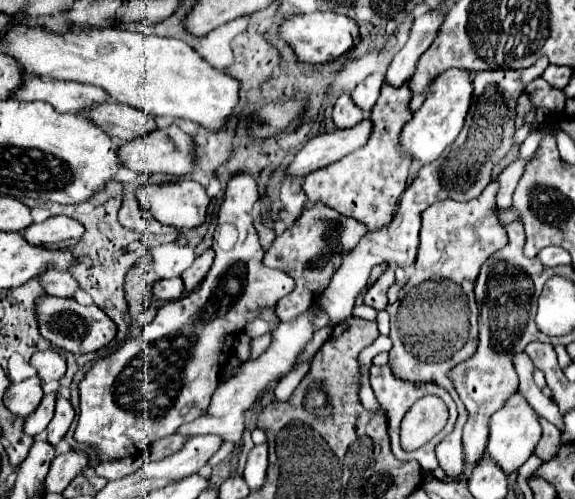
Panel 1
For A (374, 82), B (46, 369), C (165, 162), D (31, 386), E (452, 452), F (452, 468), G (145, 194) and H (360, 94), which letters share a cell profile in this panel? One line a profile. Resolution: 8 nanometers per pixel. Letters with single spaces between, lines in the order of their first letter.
A H
B
C
D
E F
G

